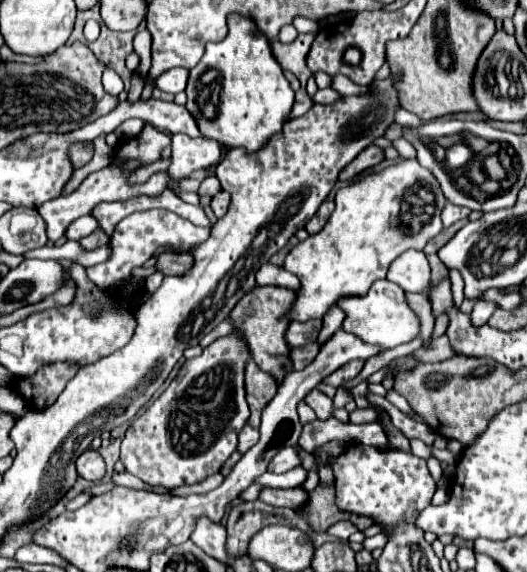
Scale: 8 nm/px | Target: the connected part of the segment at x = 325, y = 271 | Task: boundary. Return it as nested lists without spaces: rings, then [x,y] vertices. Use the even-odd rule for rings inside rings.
[[[407,159],[399,165],[391,165],[381,173],[367,175],[335,195],[335,211],[327,225],[317,233],[309,235],[305,241],[295,245],[285,257],[283,269],[297,275],[301,289],[297,289],[297,299],[289,311],[289,321],[309,321],[321,319],[333,305],[343,297],[363,297],[377,279],[385,279],[389,265],[407,249],[423,251],[429,239],[433,239],[441,229],[441,209],[445,207],[445,197],[433,173],[417,163],[417,159]],[[423,187],[431,193],[431,203],[421,203],[421,211],[433,211],[431,219],[421,227],[413,227],[409,233],[401,227],[401,211],[405,211],[407,193],[421,193]]]

